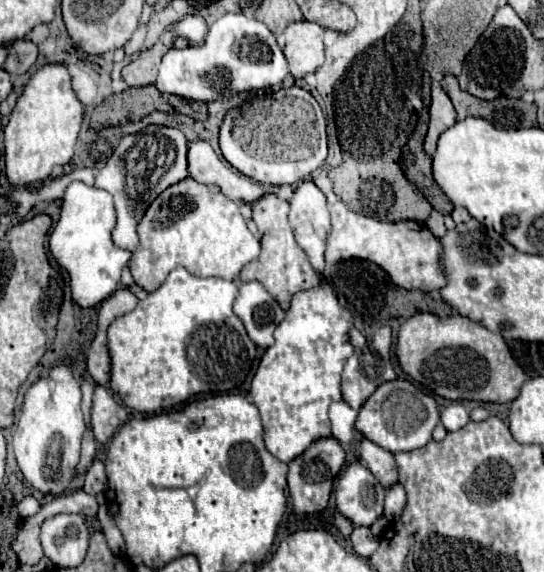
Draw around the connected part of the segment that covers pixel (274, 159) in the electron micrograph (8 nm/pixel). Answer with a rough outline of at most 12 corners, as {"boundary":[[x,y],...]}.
{"boundary":[[300,87],[224,115],[220,149],[262,185],[326,161],[326,121]]}

